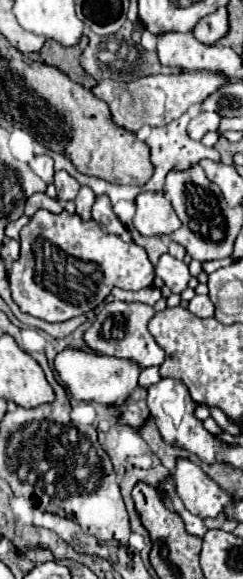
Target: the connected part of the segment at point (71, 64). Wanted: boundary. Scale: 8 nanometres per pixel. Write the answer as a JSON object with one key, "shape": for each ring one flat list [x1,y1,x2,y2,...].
{"shape":[[85,36,81,38,81,42,79,42,77,46,71,46,71,48,61,46,61,44,57,44,55,40,47,40,45,46,43,46,39,52,29,54,29,58,31,58,31,60,45,62,45,64,53,64,53,66,57,66,59,70,63,70,71,80,83,84,85,88,91,88,91,86,95,84,95,80,93,80,93,76,89,76,89,74,81,68,81,64,79,64,79,56,81,56,85,44,87,44,87,38,85,38]]}

